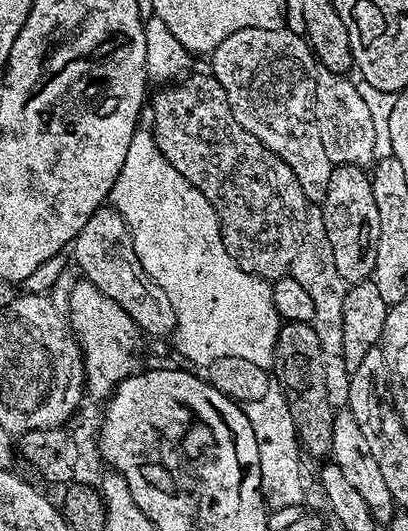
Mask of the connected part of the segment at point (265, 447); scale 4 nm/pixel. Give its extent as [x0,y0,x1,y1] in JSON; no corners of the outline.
[242,382,306,510]

